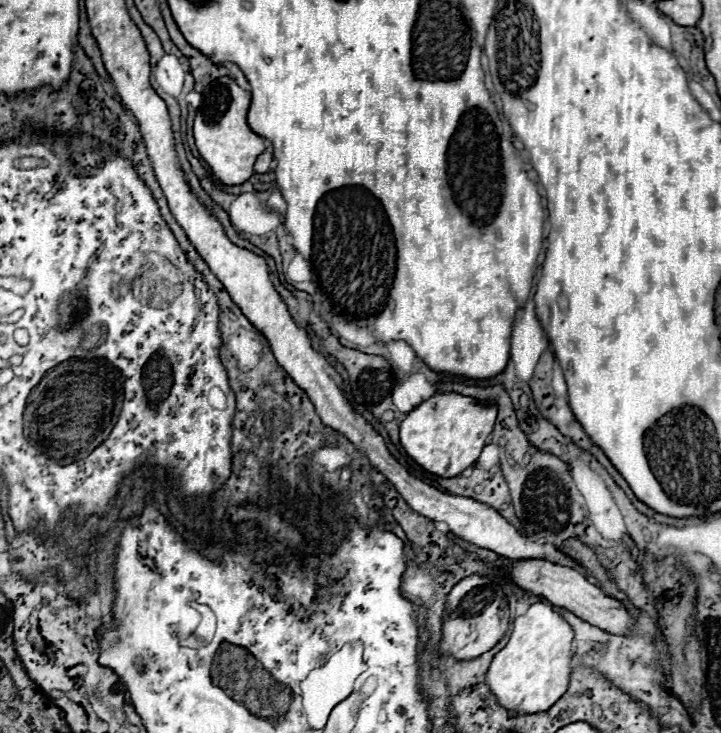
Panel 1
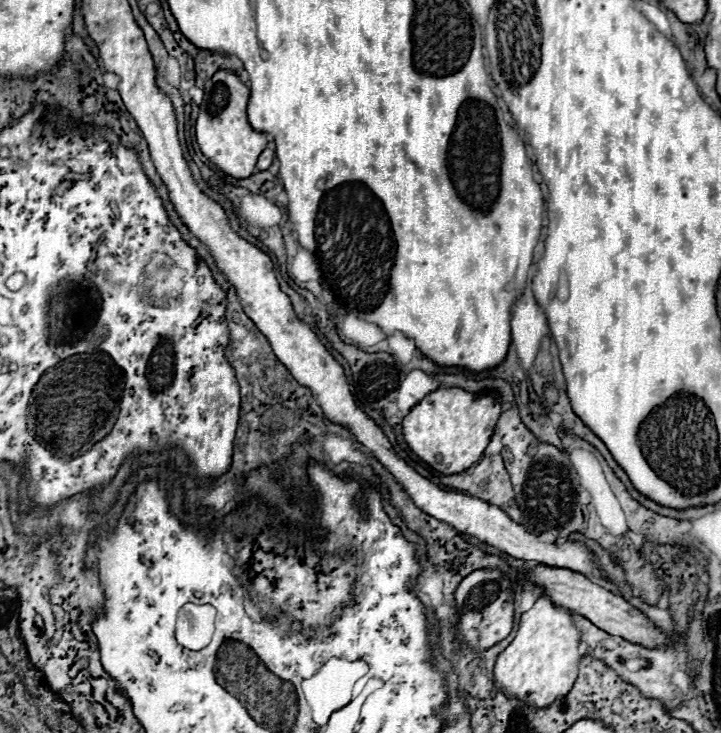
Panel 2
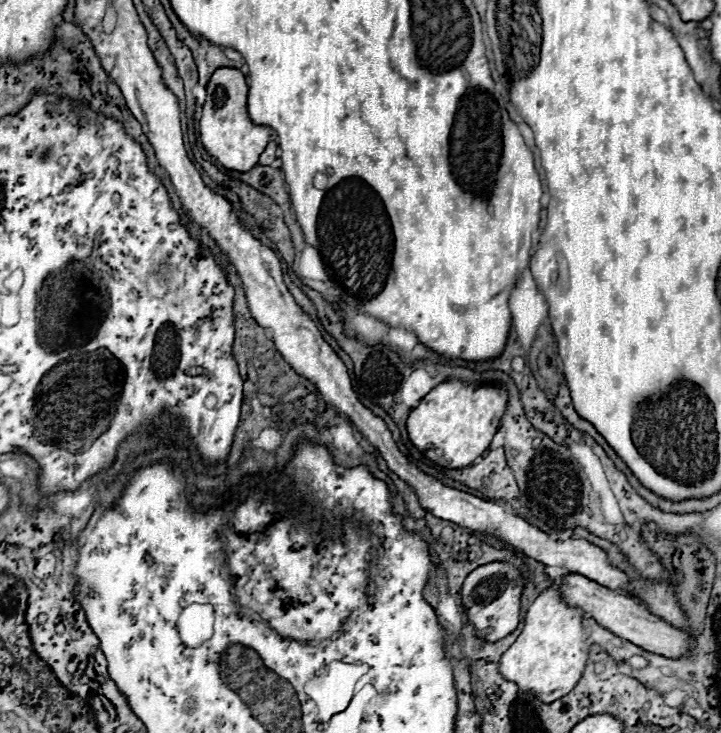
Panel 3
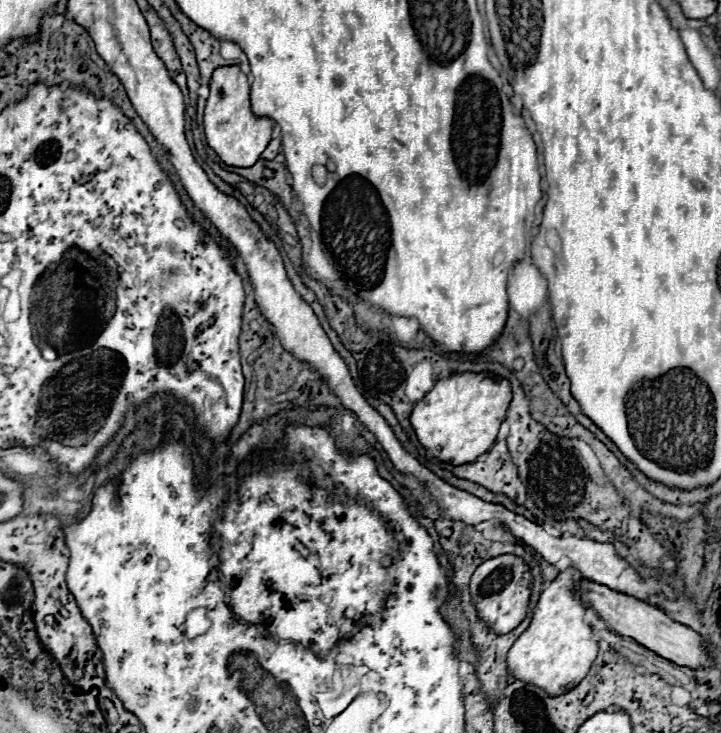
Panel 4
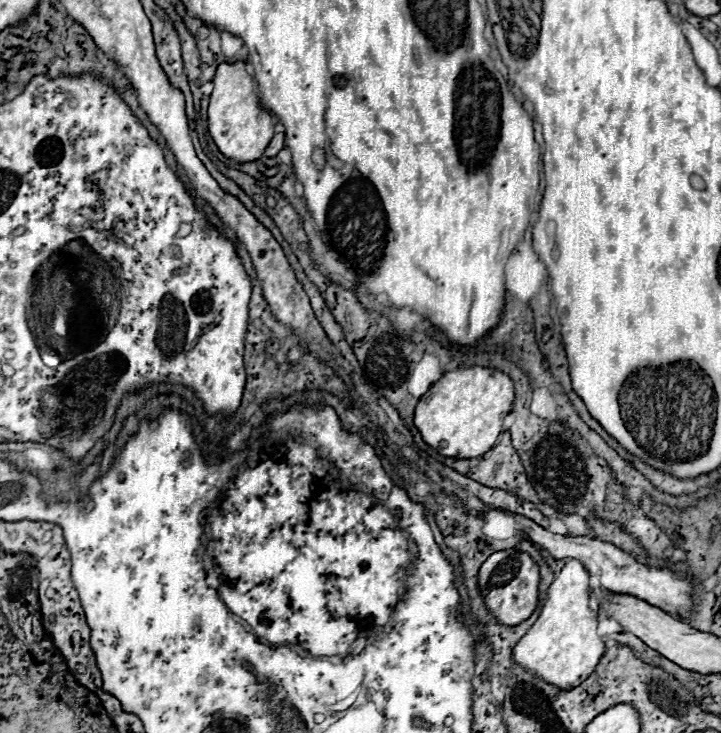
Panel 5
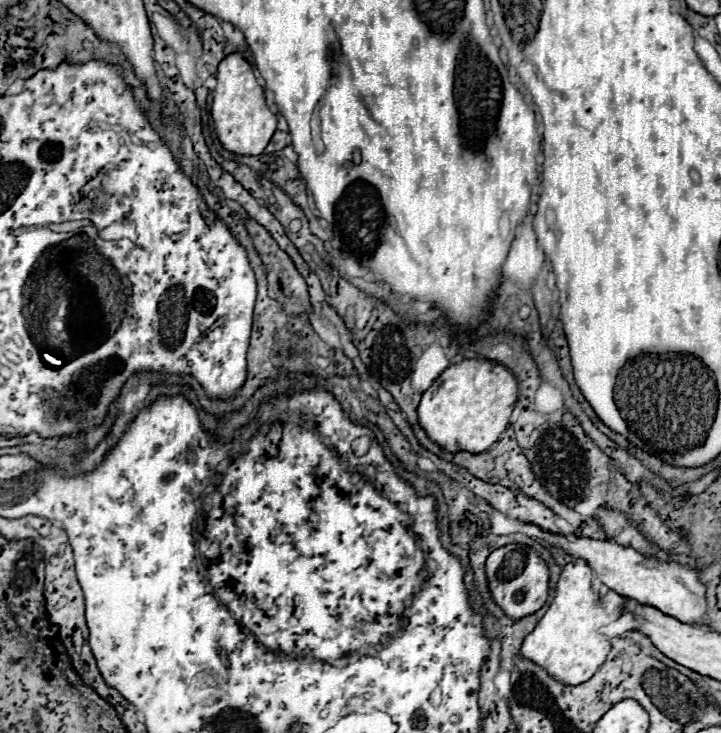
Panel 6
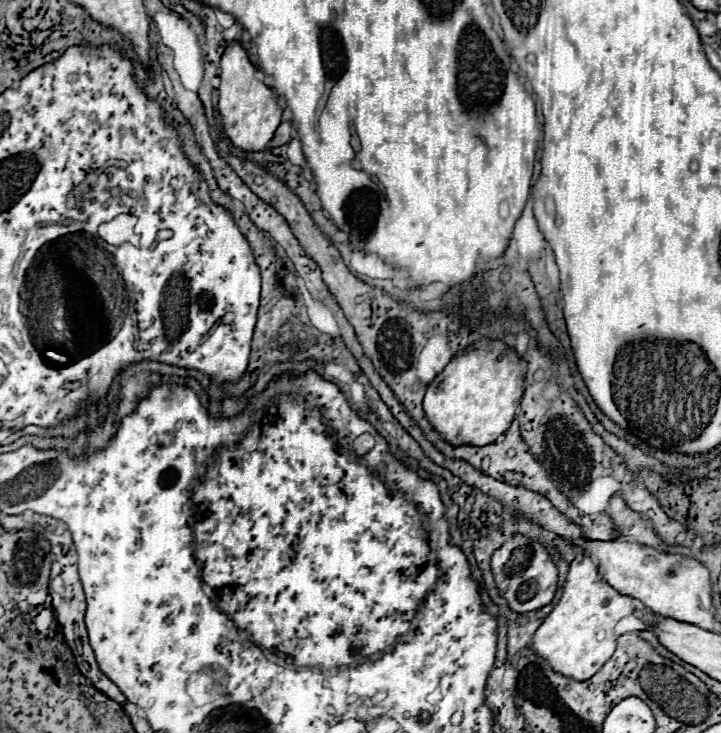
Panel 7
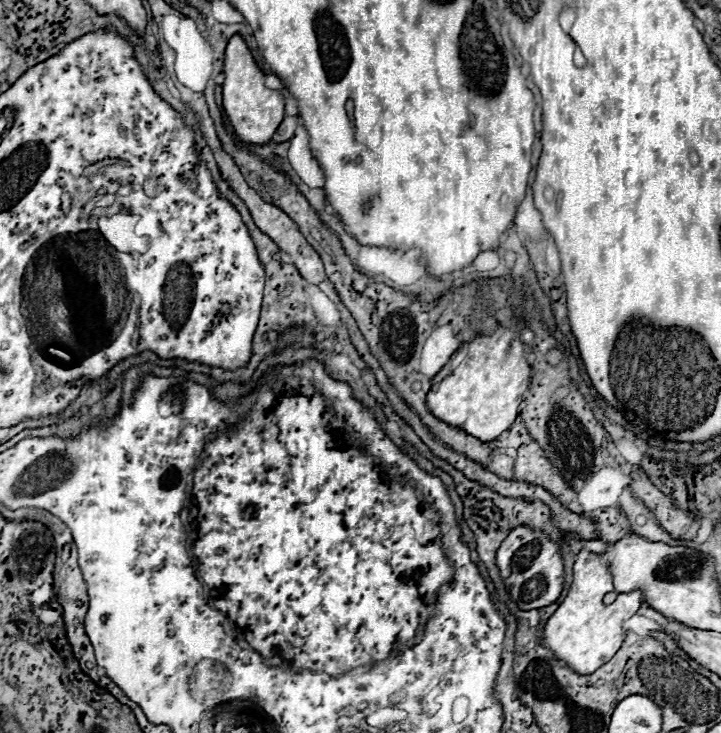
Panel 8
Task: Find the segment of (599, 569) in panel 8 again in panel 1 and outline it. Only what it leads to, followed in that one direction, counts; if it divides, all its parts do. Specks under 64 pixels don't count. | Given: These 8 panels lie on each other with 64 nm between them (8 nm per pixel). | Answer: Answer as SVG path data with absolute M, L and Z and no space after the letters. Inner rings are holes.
M548 602L532 604L526 614L514 618L508 644L494 656L486 686L496 696L498 704L512 716L526 716L550 708L568 688L570 660L572 660L574 632L562 616L558 616Z

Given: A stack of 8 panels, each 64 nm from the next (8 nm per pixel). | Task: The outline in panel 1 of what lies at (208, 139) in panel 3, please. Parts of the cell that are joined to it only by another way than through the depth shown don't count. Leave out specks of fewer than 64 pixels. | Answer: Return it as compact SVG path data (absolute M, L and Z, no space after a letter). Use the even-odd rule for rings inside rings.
M222 76L216 78L206 90L202 92L204 100L198 108L198 114L194 118L194 142L202 156L202 160L208 164L212 176L226 186L244 184L254 174L254 162L256 158L266 150L266 140L254 134L248 128L246 114L250 108L250 92L244 92L234 80Z

